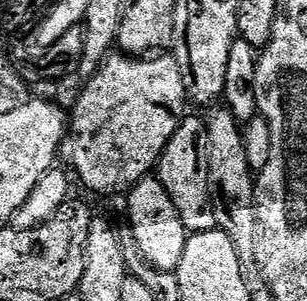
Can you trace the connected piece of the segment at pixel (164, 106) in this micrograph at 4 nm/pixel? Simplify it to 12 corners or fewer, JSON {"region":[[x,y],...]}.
{"region":[[112,55],[69,113],[74,176],[126,194],[188,112],[171,55]]}

